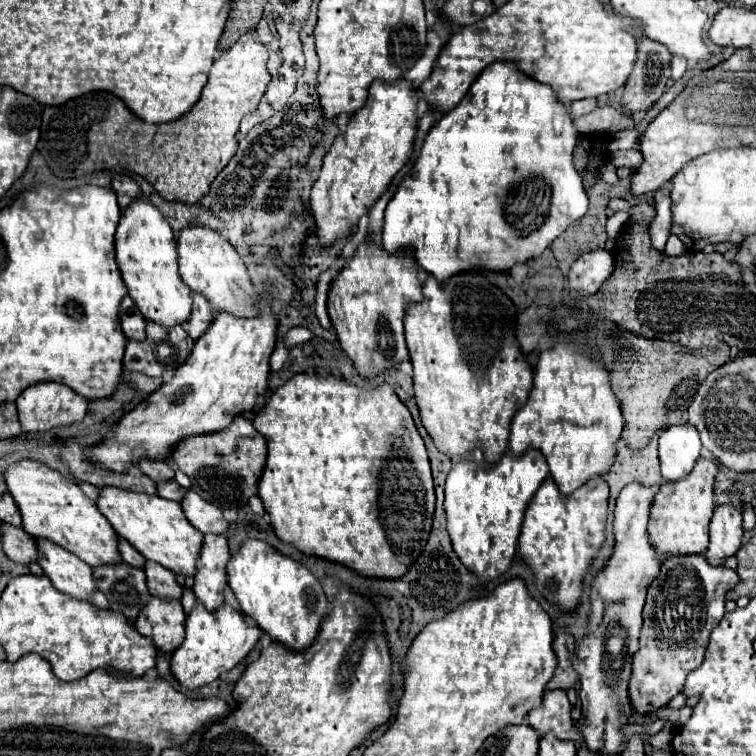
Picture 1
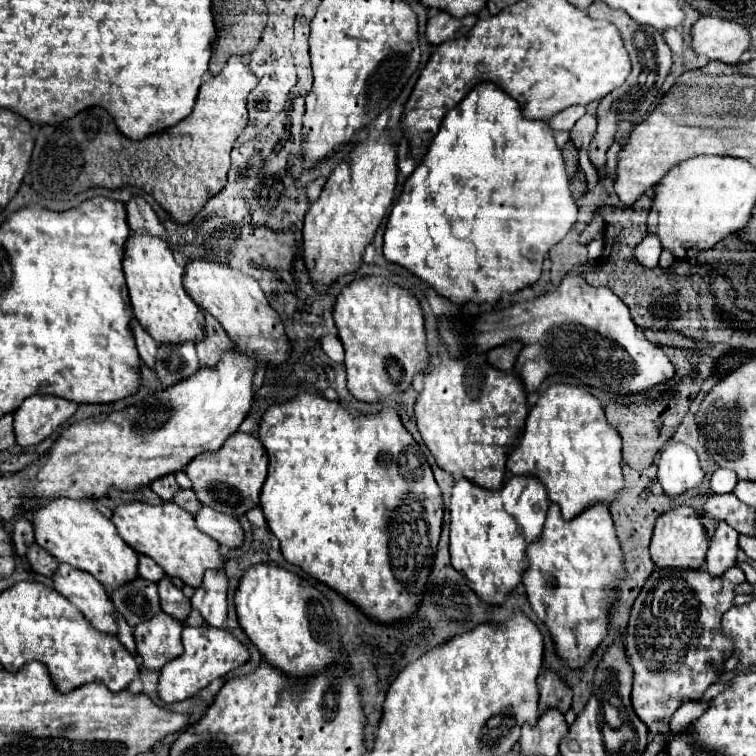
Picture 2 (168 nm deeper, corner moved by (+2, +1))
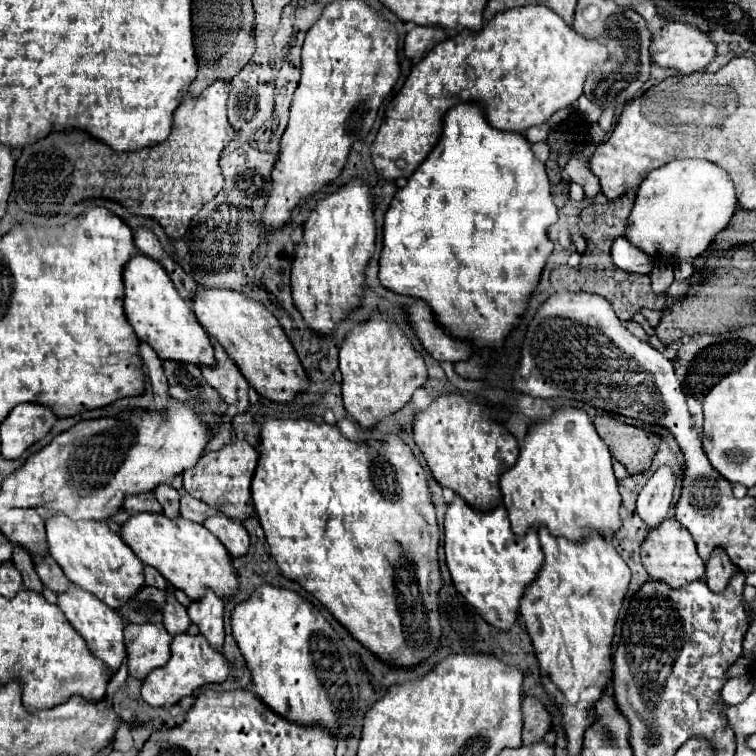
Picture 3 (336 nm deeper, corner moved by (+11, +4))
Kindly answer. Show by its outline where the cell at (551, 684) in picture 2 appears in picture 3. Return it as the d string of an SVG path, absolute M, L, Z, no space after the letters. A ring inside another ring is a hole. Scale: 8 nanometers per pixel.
M524 696L522 714L524 714L522 742L530 744L530 742L536 742L536 740L542 740L544 734L552 726L552 716L546 710L546 706L538 698L534 698L534 696Z

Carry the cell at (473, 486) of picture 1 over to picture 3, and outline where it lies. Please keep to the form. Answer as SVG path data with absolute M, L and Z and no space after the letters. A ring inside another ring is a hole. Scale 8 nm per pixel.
M456 494L446 506L444 552L456 590L488 620L488 624L508 630L518 618L518 602L524 584L536 576L544 562L536 530L530 528L524 536L516 536L504 504L498 504L490 512L478 512Z

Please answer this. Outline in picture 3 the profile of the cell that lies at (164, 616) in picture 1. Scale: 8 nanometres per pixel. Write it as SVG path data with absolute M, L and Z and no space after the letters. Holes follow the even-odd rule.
M126 624L124 628L128 674L144 680L154 668L170 660L172 636L164 624Z

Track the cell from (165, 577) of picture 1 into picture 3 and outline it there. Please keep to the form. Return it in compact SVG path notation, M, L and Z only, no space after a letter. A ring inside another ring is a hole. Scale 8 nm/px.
M166 592L166 604L164 604L164 612L162 612L162 614L164 614L162 622L164 622L166 630L168 630L172 636L188 630L188 626L190 626L190 616L188 616L186 608L176 602L176 598L172 596L172 592Z

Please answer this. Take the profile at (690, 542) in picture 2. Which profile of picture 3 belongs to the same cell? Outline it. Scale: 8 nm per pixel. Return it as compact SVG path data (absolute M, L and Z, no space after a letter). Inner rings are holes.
M670 516L662 520L658 528L652 528L642 544L642 564L650 578L654 580L664 580L672 588L682 588L684 584L692 580L700 580L704 576L704 560L696 552L696 544L688 530L680 526L680 522Z

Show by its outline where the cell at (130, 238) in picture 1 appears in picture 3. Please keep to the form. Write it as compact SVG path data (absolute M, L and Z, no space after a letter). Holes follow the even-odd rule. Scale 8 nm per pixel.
M142 252L134 254L124 268L124 308L130 326L136 336L150 344L160 358L192 362L192 364L212 364L214 348L206 330L196 320L188 302L178 294L174 282L164 272L164 268L150 256Z

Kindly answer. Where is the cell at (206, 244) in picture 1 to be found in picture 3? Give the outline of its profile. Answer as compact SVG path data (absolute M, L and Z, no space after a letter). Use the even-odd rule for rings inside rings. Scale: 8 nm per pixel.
M228 288L196 290L188 304L198 322L222 344L222 348L228 352L228 356L232 356L244 378L260 396L274 402L290 402L298 392L308 388L308 380L296 350L286 338L276 316L264 304L248 298L244 292Z

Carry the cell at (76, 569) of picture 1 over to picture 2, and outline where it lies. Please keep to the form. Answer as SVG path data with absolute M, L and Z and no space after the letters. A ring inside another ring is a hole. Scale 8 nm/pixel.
M61 563L53 575L53 583L55 589L71 601L97 631L117 635L115 607L109 603L107 591L93 575Z

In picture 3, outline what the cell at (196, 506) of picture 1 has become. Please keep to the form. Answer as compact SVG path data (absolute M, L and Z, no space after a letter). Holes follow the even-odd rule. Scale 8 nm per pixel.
M214 514L204 520L204 526L218 538L222 540L224 548L230 552L230 556L242 556L248 550L250 538L242 522L236 522L224 514Z

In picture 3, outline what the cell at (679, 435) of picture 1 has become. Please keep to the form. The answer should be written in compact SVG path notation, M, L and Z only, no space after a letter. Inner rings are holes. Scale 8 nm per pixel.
M660 466L642 488L636 512L650 528L658 526L670 514L676 482L678 476L674 474L674 470L670 466Z

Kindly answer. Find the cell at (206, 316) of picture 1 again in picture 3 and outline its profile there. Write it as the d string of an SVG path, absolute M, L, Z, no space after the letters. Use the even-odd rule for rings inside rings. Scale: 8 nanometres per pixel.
M212 338L210 342L214 346L216 364L214 366L200 366L202 376L222 396L222 400L226 404L236 404L238 412L244 412L250 406L250 402L248 402L248 388L250 386L248 386L246 378L240 374L234 360L218 344L218 340Z

